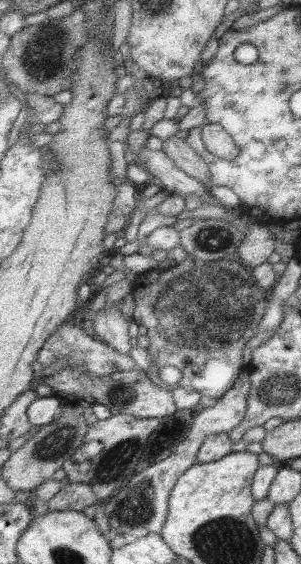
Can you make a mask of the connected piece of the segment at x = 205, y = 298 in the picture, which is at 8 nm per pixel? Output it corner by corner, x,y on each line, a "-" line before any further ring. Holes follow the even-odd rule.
188,253
186,258
182,260
177,265
172,265
167,269
160,269
159,267
153,268
148,272
144,271
139,273
133,283
132,292
134,292
134,301
136,301
136,308
134,310
134,322
138,325
142,325
148,329
148,348
145,348
152,357
154,361
154,366
146,370
146,375
150,380
154,380
154,383
168,388
168,390
176,390
178,387
191,387
202,395
210,396
210,398
215,398
218,400
227,390
230,390
234,386
238,376
240,376
243,369
248,369
249,364
252,362
252,350
246,343
249,344
248,340
252,336
256,336
258,332
258,326
262,321
263,314
266,313
266,307
268,306
268,293
266,290
262,289
261,286
256,282
254,275
251,273
251,268
246,267
244,263
241,263
236,256
224,257
220,260
202,260
193,254
-
166,366
174,366
182,373
182,379
177,384
162,384
160,380
160,370

